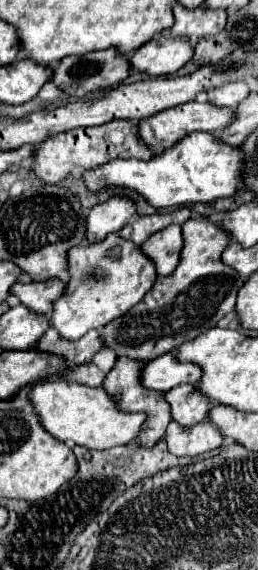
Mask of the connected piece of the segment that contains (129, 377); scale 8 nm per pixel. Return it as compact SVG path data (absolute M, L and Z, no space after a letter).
M117 358L117 364L113 366L113 370L107 374L105 382L103 382L103 388L105 392L115 398L117 402L117 408L121 412L143 412L147 414L147 420L145 424L141 426L141 432L137 436L137 446L139 448L153 448L163 436L165 436L165 428L167 424L171 422L169 418L169 406L165 406L165 398L161 398L163 392L153 392L153 390L145 390L141 386L141 380L139 380L139 374L141 374L141 366L145 362L129 362L127 358Z

